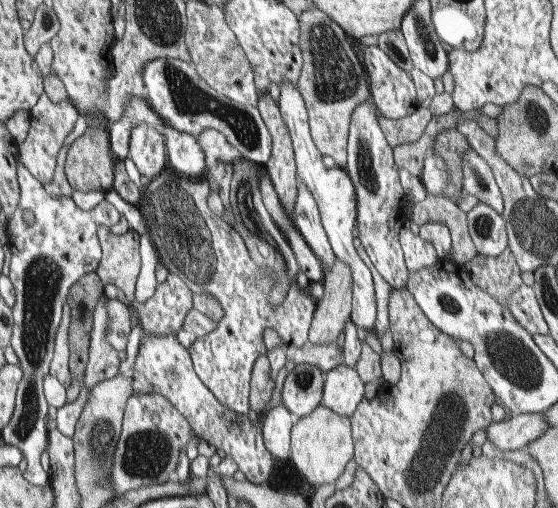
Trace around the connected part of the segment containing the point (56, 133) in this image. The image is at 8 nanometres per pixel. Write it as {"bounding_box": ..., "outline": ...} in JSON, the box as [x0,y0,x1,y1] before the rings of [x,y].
{"bounding_box":[17,93,79,184],"outline":[[[45,93],[41,95],[37,104],[30,109],[28,134],[20,144],[17,144],[18,161],[19,165],[27,168],[31,175],[42,184],[49,183],[53,179],[57,154],[61,151],[65,137],[73,131],[77,117],[79,117],[79,111],[71,99],[55,103]]]}

